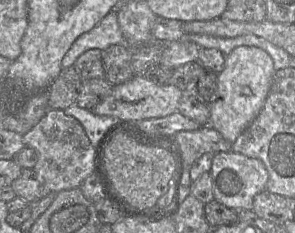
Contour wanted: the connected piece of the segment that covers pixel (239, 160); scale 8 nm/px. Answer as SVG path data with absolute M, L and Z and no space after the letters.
M233 151L218 152L210 170L214 199L233 210L252 210L254 197L266 189L268 171L264 163Z

